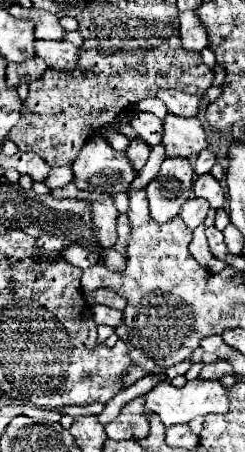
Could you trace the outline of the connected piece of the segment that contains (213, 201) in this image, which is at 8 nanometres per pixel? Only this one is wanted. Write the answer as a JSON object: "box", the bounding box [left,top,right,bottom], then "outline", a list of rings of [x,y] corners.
{"box":[193,175,227,209],"outline":[[[201,175],[195,181],[193,191],[195,191],[197,197],[207,199],[213,209],[223,209],[225,207],[225,201],[227,201],[225,191],[223,191],[223,187],[219,185],[219,181],[213,175]]]}

